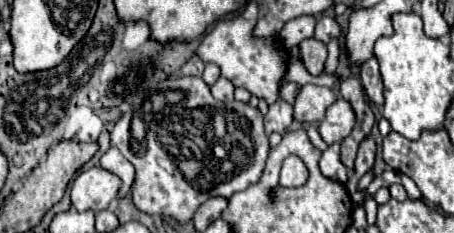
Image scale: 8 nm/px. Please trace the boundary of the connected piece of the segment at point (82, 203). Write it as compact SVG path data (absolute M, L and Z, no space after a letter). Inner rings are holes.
M102 167L82 171L72 183L72 205L78 211L92 209L94 213L108 209L110 203L118 197L120 185L120 177Z

